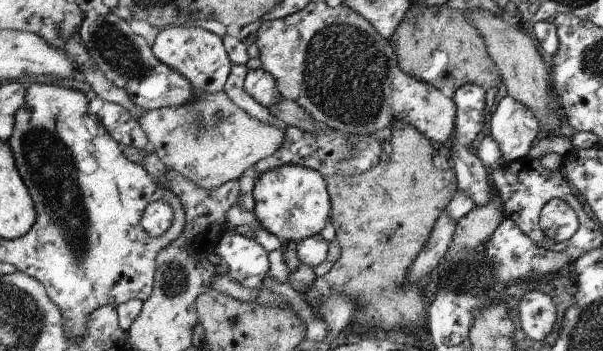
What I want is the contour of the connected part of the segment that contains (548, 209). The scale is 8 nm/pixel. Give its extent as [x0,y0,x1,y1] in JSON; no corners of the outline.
[541,197,578,242]

